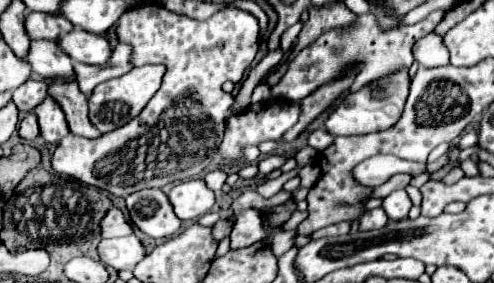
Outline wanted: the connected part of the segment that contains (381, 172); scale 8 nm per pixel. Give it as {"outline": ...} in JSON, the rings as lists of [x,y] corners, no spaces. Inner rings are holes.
{"outline":[[[373,156],[363,160],[361,164],[357,164],[353,168],[353,180],[361,186],[369,186],[369,188],[377,188],[383,182],[387,182],[393,174],[405,172],[411,176],[423,174],[425,164],[419,162],[409,162],[409,160],[401,160],[397,156]]]}

